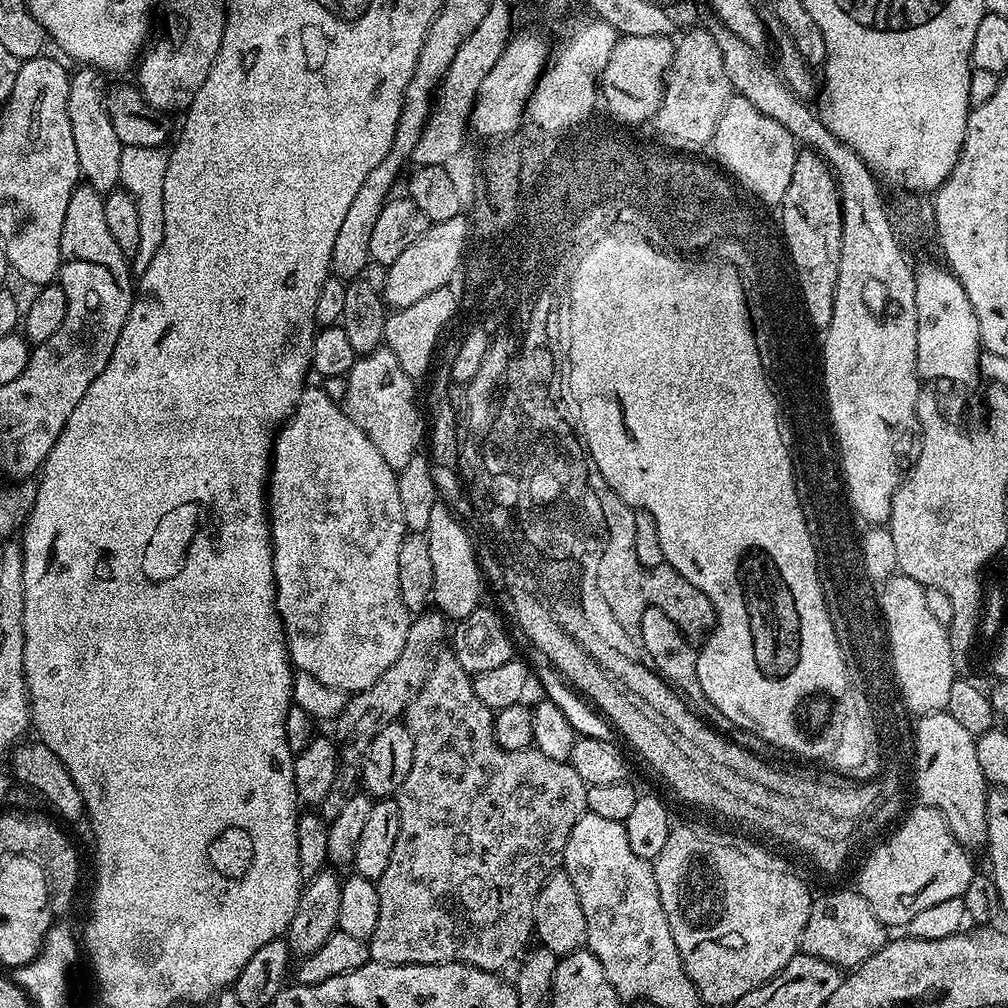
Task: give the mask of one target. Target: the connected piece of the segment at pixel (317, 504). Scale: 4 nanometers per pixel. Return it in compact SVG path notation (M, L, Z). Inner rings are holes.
M312 386L305 387L304 393L300 396L300 400L296 403L296 407L292 410L292 415L284 421L282 427L275 433L274 443L272 446L272 458L270 461L270 483L266 493L268 502L268 518L272 530L272 561L274 562L274 582L276 583L276 609L280 615L280 621L284 627L284 640L288 643L288 659L293 669L299 670L303 675L318 678L318 682L322 682L322 686L330 686L334 690L345 694L353 694L366 691L370 685L378 682L389 670L399 655L402 654L403 646L406 644L407 632L411 628L413 617L406 610L406 606L402 602L402 590L398 590L398 550L402 550L402 542L406 535L404 527L404 519L402 518L402 498L398 498L398 482L396 477L397 469L386 466L386 462L382 458L382 454L378 454L378 450L374 446L374 442L370 442L370 438L366 438L366 434L362 434L362 430L358 430L358 426L354 426L354 422L350 422L350 418L344 413L343 407L337 401L331 400L324 392L323 387ZM300 498L302 502L302 514L298 514L298 502L294 504L294 500ZM282 522L284 524L298 524L304 522L306 526L312 526L310 530L310 542L316 540L316 568L294 568L294 566L286 566L282 564Z

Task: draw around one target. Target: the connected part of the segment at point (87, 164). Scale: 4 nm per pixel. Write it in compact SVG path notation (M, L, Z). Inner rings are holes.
M80 66L77 69L77 72L73 71L70 76L68 113L70 130L74 130L74 146L78 149L80 175L83 183L89 184L101 194L107 194L120 188L122 174L120 159L124 145L118 142L118 134L114 134L114 126L110 126L110 116L104 105L105 77L91 66Z

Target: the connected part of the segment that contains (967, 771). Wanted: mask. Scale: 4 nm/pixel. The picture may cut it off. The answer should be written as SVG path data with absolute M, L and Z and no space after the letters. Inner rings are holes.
M948 711L931 712L914 724L916 792L925 805L937 808L946 818L954 838L963 848L983 849L988 842L986 810L990 785L978 766L976 737L950 718Z

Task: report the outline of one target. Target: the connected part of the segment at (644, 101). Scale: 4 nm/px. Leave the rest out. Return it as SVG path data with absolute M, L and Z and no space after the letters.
M620 36L617 39L602 77L602 104L608 107L614 119L640 124L655 117L663 98L665 76L671 66L673 51L672 36Z

